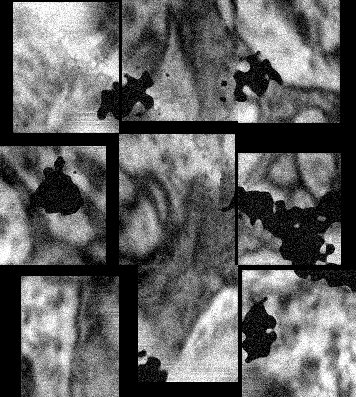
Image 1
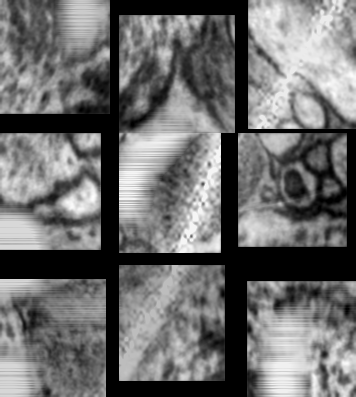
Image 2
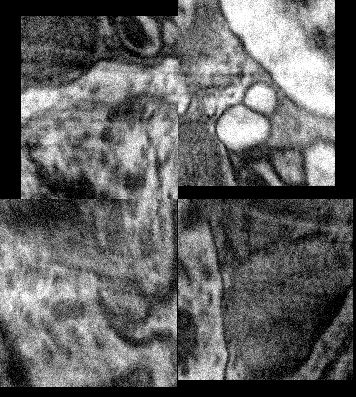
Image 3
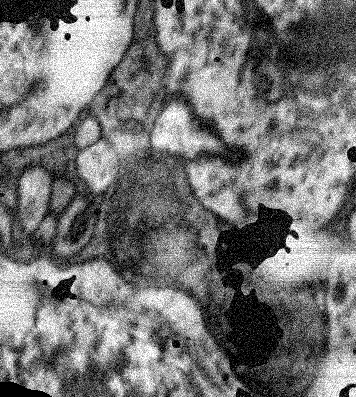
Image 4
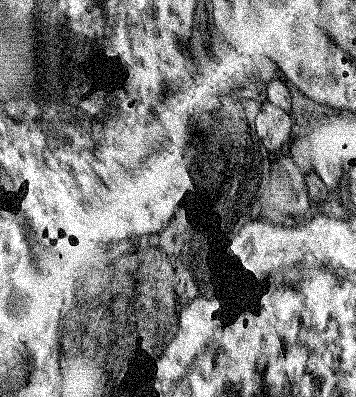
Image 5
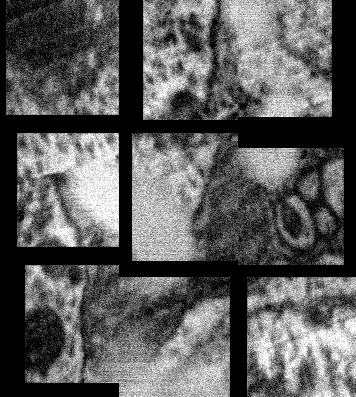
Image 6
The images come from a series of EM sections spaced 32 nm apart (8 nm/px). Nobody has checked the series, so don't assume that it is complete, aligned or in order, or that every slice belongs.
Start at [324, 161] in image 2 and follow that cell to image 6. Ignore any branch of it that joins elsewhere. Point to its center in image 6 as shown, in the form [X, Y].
[309, 185]

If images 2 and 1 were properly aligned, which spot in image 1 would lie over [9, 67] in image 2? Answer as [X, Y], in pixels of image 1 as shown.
[33, 106]

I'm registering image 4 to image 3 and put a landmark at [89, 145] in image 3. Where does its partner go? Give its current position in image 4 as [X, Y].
[83, 328]

